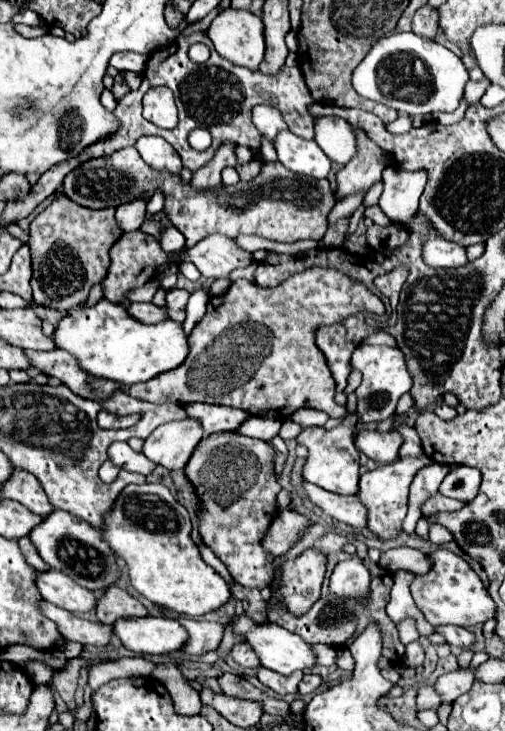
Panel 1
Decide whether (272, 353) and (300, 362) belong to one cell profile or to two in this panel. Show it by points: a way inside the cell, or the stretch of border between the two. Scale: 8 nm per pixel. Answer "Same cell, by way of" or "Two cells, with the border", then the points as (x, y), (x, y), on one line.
Same cell, by way of (286, 355)

